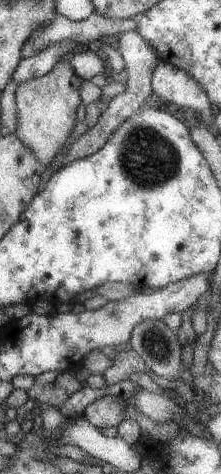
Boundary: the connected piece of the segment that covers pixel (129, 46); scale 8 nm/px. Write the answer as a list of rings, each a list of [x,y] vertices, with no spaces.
[[[136,31],[125,32],[118,37],[117,49],[115,50],[120,54],[125,64],[127,74],[125,90],[123,93],[113,96],[107,108],[104,112],[100,113],[96,119],[95,124],[91,128],[86,128],[85,131],[75,139],[70,149],[66,148],[66,152],[64,152],[66,156],[64,156],[61,166],[68,161],[73,161],[74,159],[79,159],[96,152],[124,120],[144,106],[144,100],[153,93],[151,90],[151,74],[154,67],[160,61],[155,54],[155,50]]]

